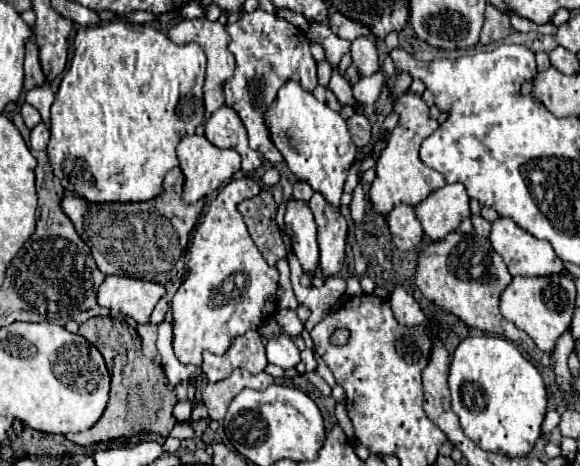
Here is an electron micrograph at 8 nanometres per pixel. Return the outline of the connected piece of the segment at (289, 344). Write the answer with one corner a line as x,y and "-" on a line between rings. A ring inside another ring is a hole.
284,332
268,340
268,344
266,344
266,356
268,356
270,364
276,364
276,366
280,366
284,370
294,368
300,362
300,350
298,350
298,346

